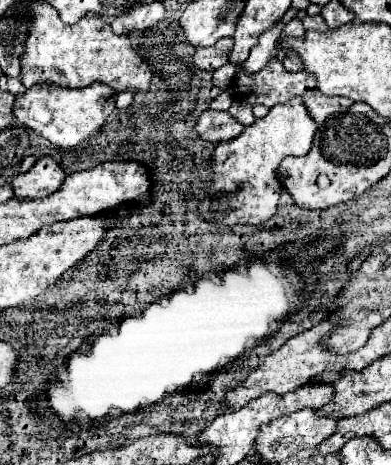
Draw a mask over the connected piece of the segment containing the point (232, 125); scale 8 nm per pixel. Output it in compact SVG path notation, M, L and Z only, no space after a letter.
M204 111L196 123L196 133L212 143L220 143L220 141L230 141L234 139L238 133L242 133L246 129L246 125L242 125L240 121L236 121L228 111Z

